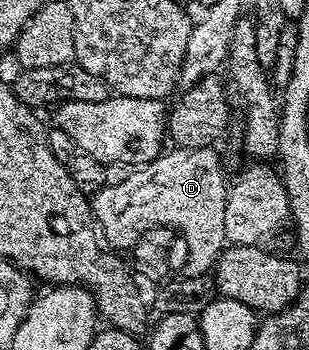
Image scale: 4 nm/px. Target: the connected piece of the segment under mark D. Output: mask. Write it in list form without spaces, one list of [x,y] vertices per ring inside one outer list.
[[[212,146],[195,150],[167,149],[159,154],[156,161],[127,173],[130,175],[123,182],[111,181],[98,194],[93,195],[94,220],[105,245],[118,252],[126,252],[136,244],[136,240],[140,240],[144,232],[148,232],[148,228],[167,226],[188,240],[186,270],[194,276],[209,275],[218,262],[218,257],[228,245],[224,232],[224,204],[228,177],[226,178],[225,172],[222,171],[222,158],[218,152]]]

